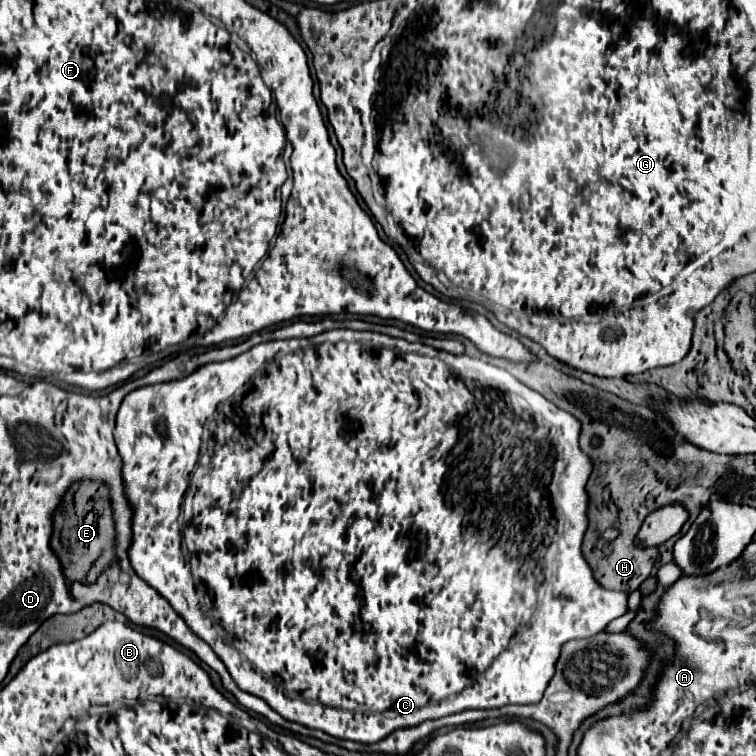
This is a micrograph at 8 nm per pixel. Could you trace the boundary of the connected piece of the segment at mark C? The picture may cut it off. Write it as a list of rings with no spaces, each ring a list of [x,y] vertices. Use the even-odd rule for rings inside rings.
[[[332,329],[332,331],[324,331],[310,339],[284,339],[284,341],[260,343],[254,349],[250,349],[230,361],[202,365],[200,369],[196,369],[194,373],[190,373],[184,379],[158,383],[158,385],[150,385],[150,387],[140,387],[124,397],[118,417],[116,417],[114,441],[116,441],[120,457],[122,457],[124,495],[132,509],[132,543],[128,549],[128,557],[130,557],[132,569],[138,573],[138,577],[142,577],[150,587],[154,587],[162,597],[166,597],[170,601],[170,605],[176,609],[176,613],[180,613],[180,617],[184,617],[186,625],[194,633],[198,633],[198,637],[202,637],[206,643],[210,643],[210,647],[224,661],[224,665],[228,667],[232,679],[236,681],[236,685],[240,689],[244,689],[246,693],[252,693],[256,697],[262,697],[284,719],[296,721],[310,729],[320,729],[336,739],[350,739],[356,743],[378,743],[398,729],[416,727],[424,721],[440,719],[440,717],[454,715],[454,713],[460,713],[466,709],[498,709],[498,707],[514,705],[514,703],[516,705],[538,703],[542,699],[544,689],[548,687],[550,679],[554,677],[556,661],[562,653],[562,645],[572,639],[584,639],[584,637],[592,637],[592,635],[600,633],[612,619],[626,613],[626,601],[628,601],[626,593],[610,591],[610,589],[604,589],[602,585],[598,585],[598,581],[594,581],[594,573],[592,573],[588,561],[582,555],[582,539],[584,539],[584,533],[588,527],[588,503],[590,503],[590,497],[586,493],[586,479],[588,479],[588,471],[592,471],[592,467],[588,465],[588,469],[582,471],[582,459],[578,459],[578,451],[576,451],[576,449],[580,449],[578,437],[580,437],[580,421],[576,417],[558,409],[538,391],[526,387],[516,377],[512,377],[508,371],[504,371],[496,365],[490,365],[486,361],[472,359],[468,355],[450,355],[446,351],[438,351],[438,349],[422,345],[422,343],[408,343],[404,339],[396,339],[390,335],[382,335],[382,333],[374,333],[374,331],[352,331],[352,329]],[[557,507],[564,509],[562,513],[566,517],[562,533],[558,531],[560,517],[556,515]],[[180,509],[184,513],[182,533],[178,531]],[[182,537],[186,539],[186,545],[188,545],[188,559],[182,557]]]

